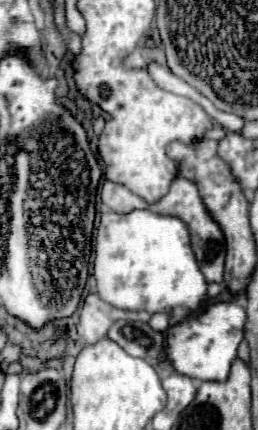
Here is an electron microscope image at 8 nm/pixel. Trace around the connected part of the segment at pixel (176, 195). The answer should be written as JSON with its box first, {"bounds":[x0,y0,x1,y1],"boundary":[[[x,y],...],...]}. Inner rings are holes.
{"bounds":[140,178,226,284],"boundary":[[[176,178],[170,186],[170,192],[156,204],[144,204],[140,202],[140,206],[156,212],[156,214],[168,214],[168,216],[174,216],[174,218],[180,218],[182,222],[186,222],[188,230],[190,230],[190,242],[192,242],[192,250],[196,254],[196,262],[200,266],[200,272],[204,274],[206,282],[212,284],[212,282],[222,282],[222,274],[224,274],[224,256],[226,256],[226,246],[224,246],[224,236],[218,228],[218,224],[208,216],[200,196],[198,196],[198,188],[186,180],[186,178]]]}

